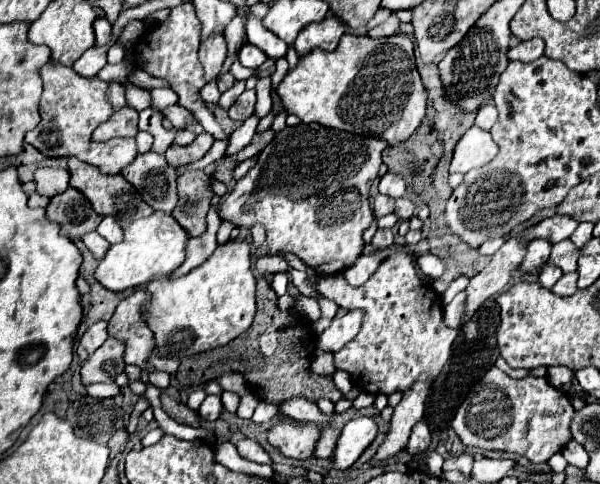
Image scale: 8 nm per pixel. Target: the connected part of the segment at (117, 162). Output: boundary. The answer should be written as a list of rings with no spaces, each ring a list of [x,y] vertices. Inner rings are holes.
[[[47,62],[39,70],[39,74],[43,80],[43,94],[39,102],[41,122],[25,136],[27,144],[35,146],[47,158],[75,156],[87,164],[97,166],[103,174],[119,174],[123,166],[133,162],[133,158],[137,156],[135,138],[115,138],[109,142],[93,142],[91,138],[93,130],[103,124],[103,120],[111,118],[111,114],[115,112],[111,102],[107,100],[109,82],[101,80],[99,76],[79,76],[73,68],[55,62]]]

